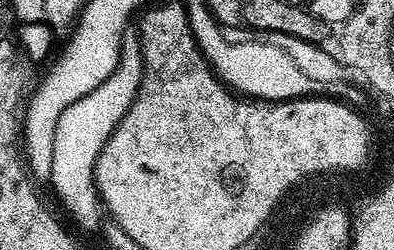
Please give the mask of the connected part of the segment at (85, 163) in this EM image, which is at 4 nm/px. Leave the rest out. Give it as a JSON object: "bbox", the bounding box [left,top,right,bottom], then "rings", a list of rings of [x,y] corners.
{"bbox":[50,26,142,233],"rings":[[[133,26],[125,29],[121,39],[120,63],[110,74],[106,82],[93,88],[91,92],[73,102],[59,116],[55,128],[54,157],[50,185],[63,204],[66,212],[79,223],[85,232],[98,233],[103,220],[103,206],[94,182],[94,166],[106,144],[107,138],[114,132],[115,126],[125,117],[134,101],[134,96],[142,82],[142,42],[140,31]]]}

